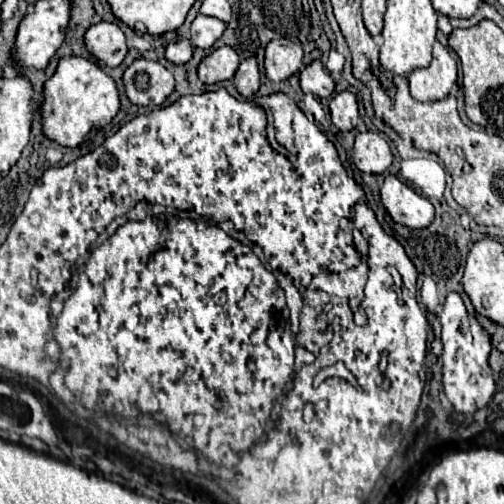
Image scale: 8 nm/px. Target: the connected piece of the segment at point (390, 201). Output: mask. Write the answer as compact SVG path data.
M394 175L386 177L380 195L384 197L386 211L398 225L424 229L434 221L434 205L430 203L430 199L418 195Z

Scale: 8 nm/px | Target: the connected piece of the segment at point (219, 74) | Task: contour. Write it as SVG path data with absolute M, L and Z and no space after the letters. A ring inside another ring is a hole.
M218 47L200 61L198 77L206 85L232 79L238 69L238 63L240 63L240 57L232 47Z

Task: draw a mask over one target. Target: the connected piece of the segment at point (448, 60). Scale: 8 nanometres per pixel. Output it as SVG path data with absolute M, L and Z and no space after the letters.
M438 41L434 43L434 59L430 67L412 71L408 75L410 95L418 101L440 101L450 89L456 85L456 59L452 53L442 47Z

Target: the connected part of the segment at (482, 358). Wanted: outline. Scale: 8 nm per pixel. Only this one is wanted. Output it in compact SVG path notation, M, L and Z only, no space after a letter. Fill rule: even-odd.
M448 293L442 313L438 315L442 323L442 387L456 413L476 413L486 407L494 395L494 379L488 365L490 337L482 331L478 321L468 315L462 297L458 293Z

